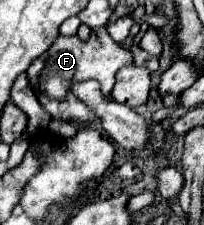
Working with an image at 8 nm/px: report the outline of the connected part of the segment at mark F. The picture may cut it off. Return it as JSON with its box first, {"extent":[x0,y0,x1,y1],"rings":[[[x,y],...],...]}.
{"extent":[26,28,132,126],"rings":[[[94,28],[88,42],[82,42],[76,36],[56,38],[56,42],[28,66],[26,74],[28,74],[28,80],[34,88],[38,102],[42,104],[42,108],[48,114],[52,114],[52,118],[76,122],[78,126],[86,126],[94,120],[94,112],[90,112],[90,108],[86,108],[66,88],[70,88],[70,84],[74,84],[74,82],[82,82],[82,80],[92,78],[92,80],[98,80],[102,84],[102,92],[106,92],[106,96],[110,96],[118,68],[128,66],[128,64],[132,64],[132,54],[126,48],[122,48],[120,44],[116,44],[108,36],[106,28]]]}

